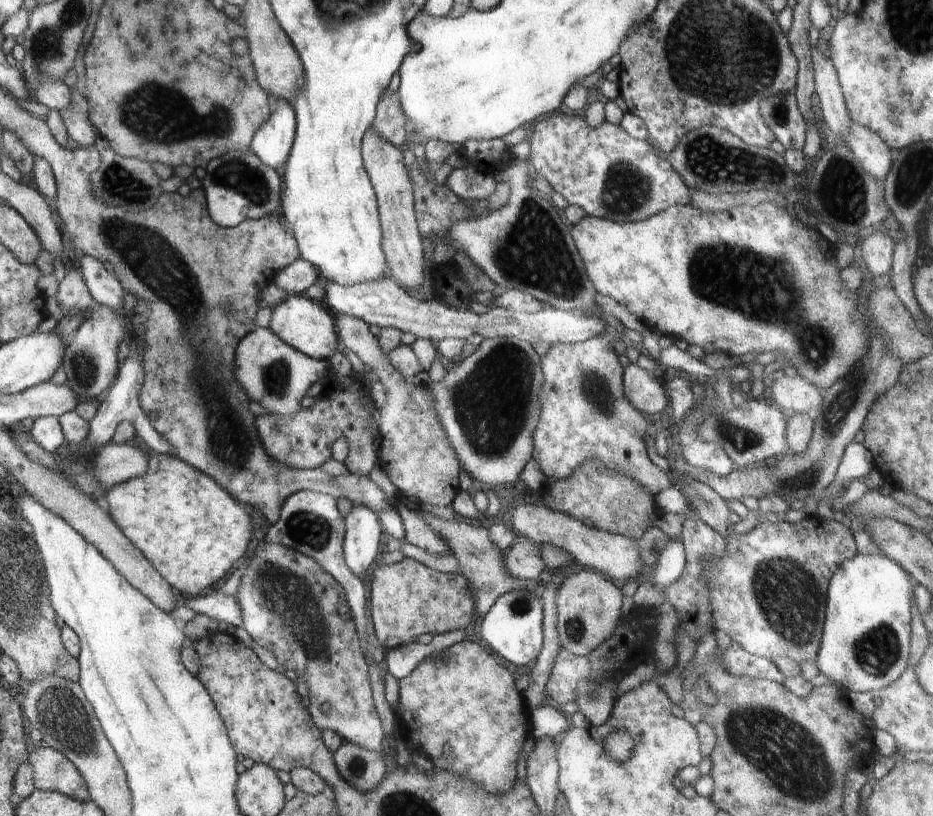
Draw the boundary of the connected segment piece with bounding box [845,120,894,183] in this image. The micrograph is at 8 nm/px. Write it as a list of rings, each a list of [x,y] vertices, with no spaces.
[[[850,120],[850,134],[846,136],[845,143],[852,154],[860,160],[864,170],[876,182],[882,183],[884,176],[890,170],[894,157],[891,149],[886,146],[886,142],[878,134],[864,128],[862,124]]]

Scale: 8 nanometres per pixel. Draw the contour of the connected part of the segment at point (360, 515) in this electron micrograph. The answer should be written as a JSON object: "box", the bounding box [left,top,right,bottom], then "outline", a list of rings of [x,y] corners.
{"box":[343,506,382,576],"outline":[[[352,506],[345,519],[343,554],[346,566],[356,576],[368,572],[380,548],[382,525],[368,506]]]}

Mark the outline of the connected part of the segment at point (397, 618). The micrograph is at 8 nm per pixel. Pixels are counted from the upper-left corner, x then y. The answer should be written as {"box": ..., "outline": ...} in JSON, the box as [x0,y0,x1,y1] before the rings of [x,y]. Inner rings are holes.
{"box":[370,557,476,652],"outline":[[[404,557],[397,563],[378,566],[374,570],[371,580],[370,614],[374,634],[378,638],[376,643],[385,652],[401,644],[416,643],[422,634],[439,635],[452,630],[462,630],[472,622],[474,612],[476,612],[474,590],[469,586],[467,578],[460,573],[443,574],[410,557]]]}

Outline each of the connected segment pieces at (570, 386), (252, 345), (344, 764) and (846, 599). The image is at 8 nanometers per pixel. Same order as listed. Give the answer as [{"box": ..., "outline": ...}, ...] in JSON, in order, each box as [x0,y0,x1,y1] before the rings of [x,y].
[{"box":[532,322,675,494],"outline":[[[611,322],[602,336],[596,335],[576,344],[558,342],[554,346],[548,346],[548,352],[540,357],[544,384],[540,388],[540,422],[534,430],[532,459],[536,460],[540,472],[549,481],[566,480],[578,466],[596,460],[600,464],[618,468],[626,476],[632,476],[650,494],[658,494],[674,486],[672,481],[675,476],[661,470],[648,457],[644,436],[652,431],[651,423],[646,420],[643,412],[636,410],[626,400],[622,364],[618,360],[619,356],[612,350],[612,343],[620,340],[621,334],[622,331]]]},{"box":[234,327,331,416],"outline":[[[258,327],[250,331],[236,347],[234,376],[240,384],[240,388],[248,394],[248,398],[258,402],[264,410],[272,416],[294,416],[301,409],[300,402],[306,396],[306,392],[317,381],[331,372],[330,363],[327,360],[316,360],[298,352],[286,342],[282,342],[269,328]]]},{"box":[333,741,390,792],"outline":[[[346,741],[334,752],[333,759],[338,774],[360,792],[376,788],[390,767],[385,749],[376,752]]]},{"box":[816,554,914,693],"outline":[[[856,554],[852,560],[840,564],[828,585],[826,618],[823,635],[816,656],[819,674],[838,684],[844,692],[875,693],[898,680],[910,658],[910,637],[914,610],[913,587],[906,571],[892,559],[880,554]]]}]

